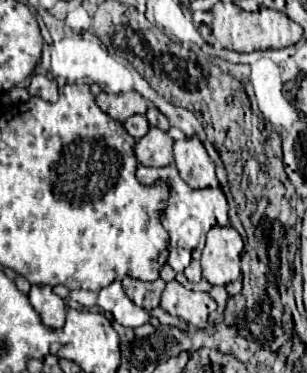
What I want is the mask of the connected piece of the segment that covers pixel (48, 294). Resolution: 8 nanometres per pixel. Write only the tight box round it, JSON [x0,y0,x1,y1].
[30,286,66,328]

